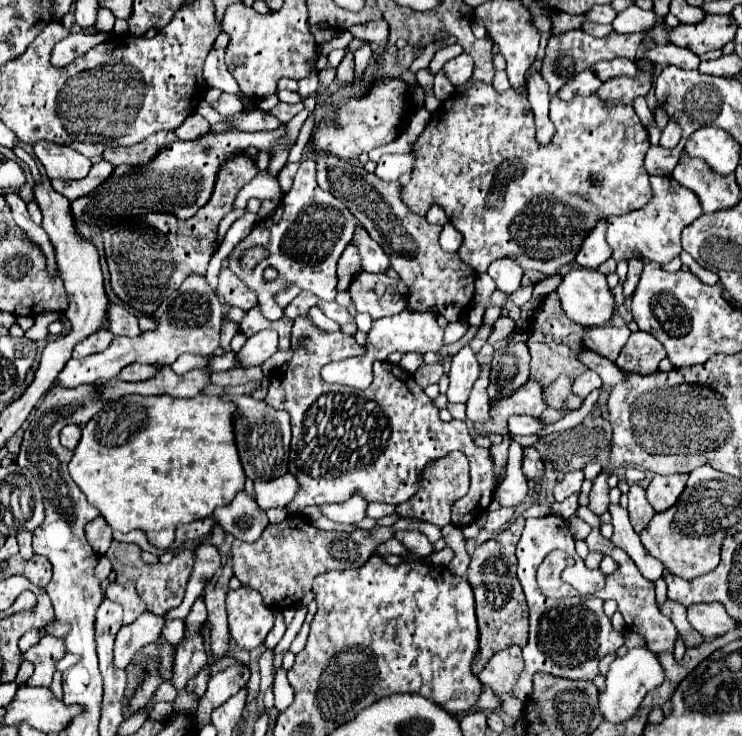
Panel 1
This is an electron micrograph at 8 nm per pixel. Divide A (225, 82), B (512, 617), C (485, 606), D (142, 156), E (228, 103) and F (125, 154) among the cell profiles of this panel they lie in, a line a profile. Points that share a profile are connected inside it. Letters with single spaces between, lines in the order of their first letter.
A
B C
D F
E

